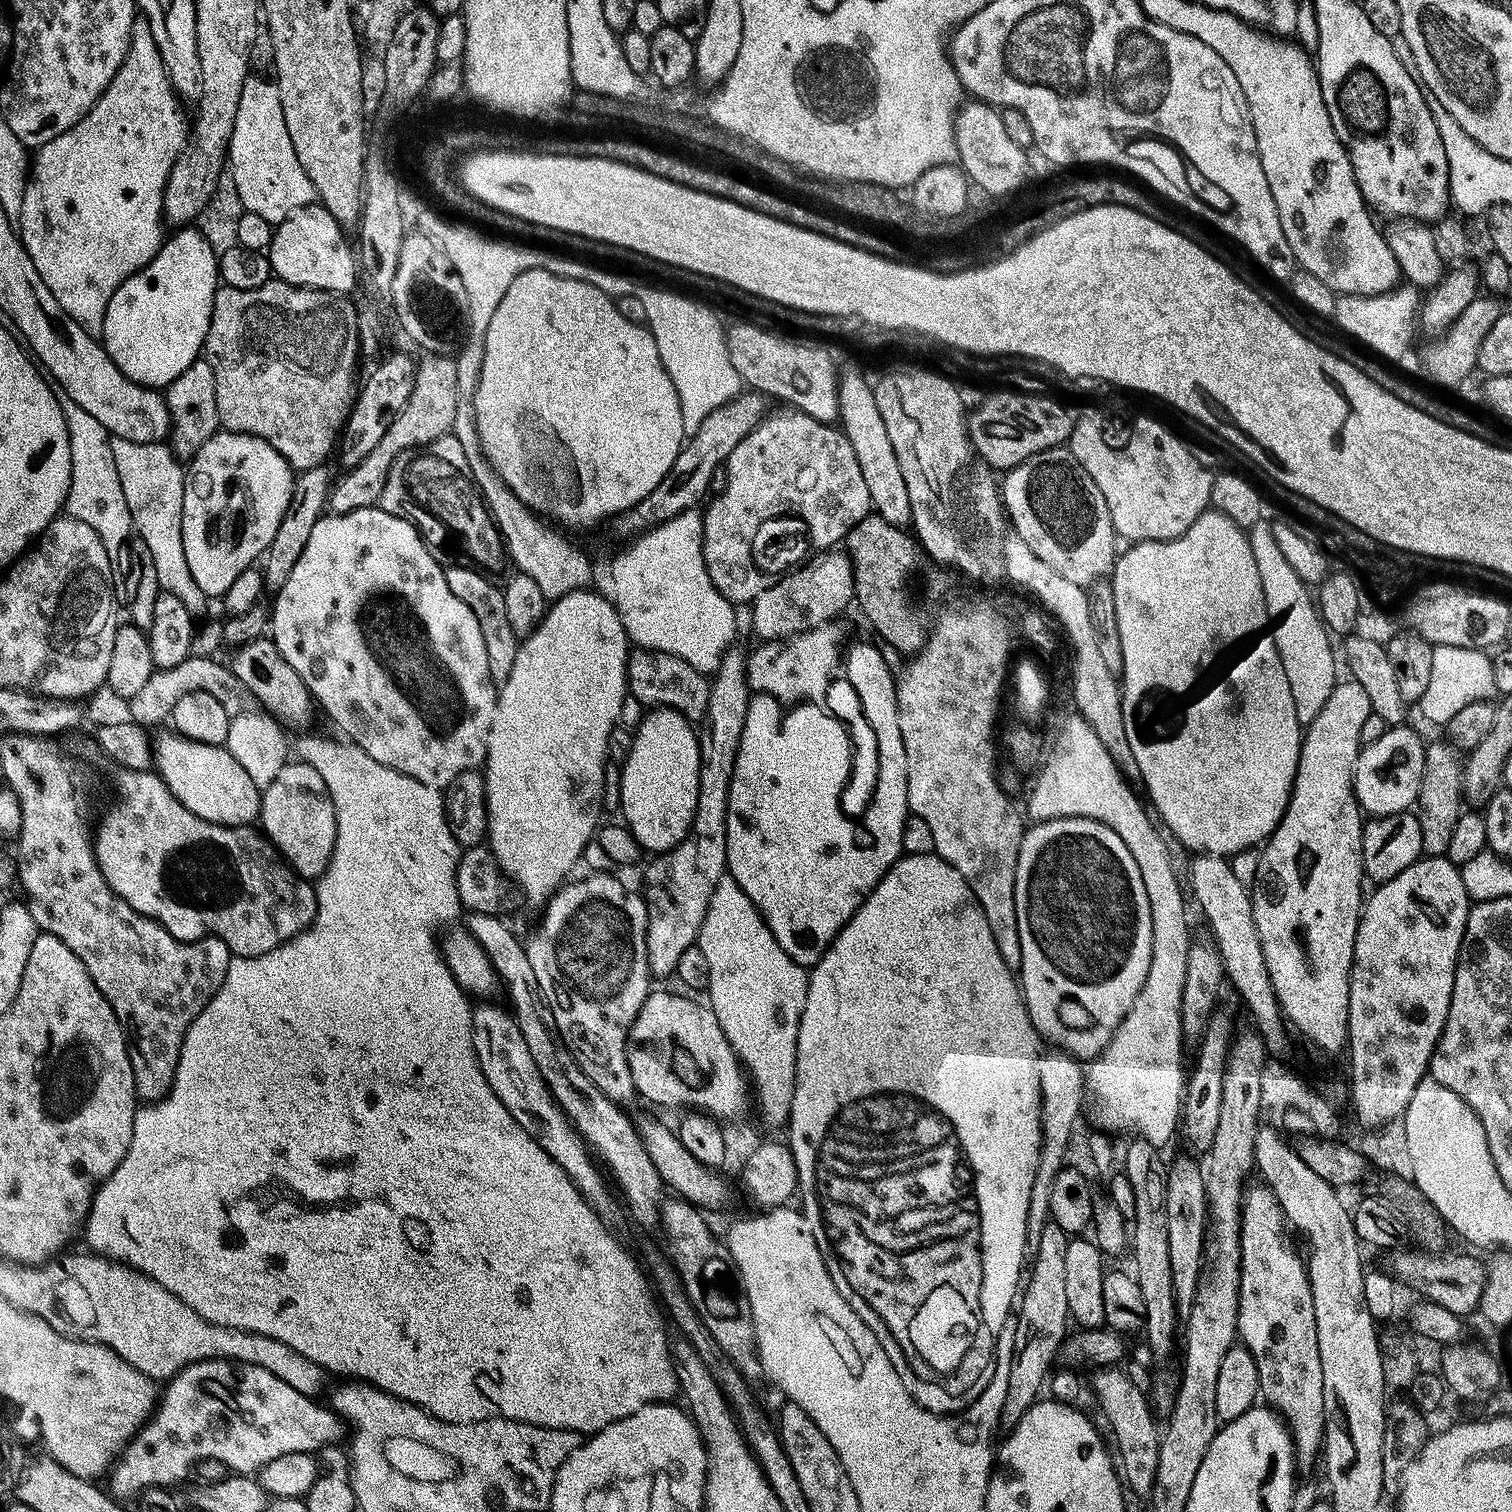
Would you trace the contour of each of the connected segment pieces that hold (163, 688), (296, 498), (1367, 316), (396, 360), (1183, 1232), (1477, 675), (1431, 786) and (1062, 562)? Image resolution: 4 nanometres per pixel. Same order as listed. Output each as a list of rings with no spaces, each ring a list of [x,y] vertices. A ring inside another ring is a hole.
[[[190,655],[182,662],[178,662],[178,666],[162,668],[153,672],[149,680],[138,690],[138,694],[134,694],[132,699],[127,701],[126,708],[129,712],[127,715],[133,724],[145,726],[160,724],[171,717],[175,703],[180,698],[194,691],[205,691],[207,694],[212,694],[218,698],[219,702],[228,706],[232,704],[231,700],[236,695],[241,695],[242,685],[227,663],[219,664],[212,656]]]
[[[328,466],[311,468],[295,477],[290,494],[290,506],[286,506],[286,514],[282,514],[282,523],[278,526],[278,534],[274,534],[262,560],[264,586],[269,593],[275,594],[282,586],[286,586],[286,578],[290,578],[290,570],[294,570],[298,558],[302,558],[302,550],[306,550],[306,542],[310,542],[314,526],[320,517],[325,515],[328,493],[333,483],[334,477]]]
[[[1402,284],[1376,296],[1337,295],[1333,321],[1352,337],[1368,346],[1383,361],[1400,361],[1406,354],[1416,330],[1422,298],[1415,285]]]
[[[398,352],[388,357],[382,364],[378,365],[367,378],[365,384],[359,387],[355,395],[353,405],[349,409],[348,419],[342,429],[338,456],[343,469],[358,466],[370,452],[380,443],[382,436],[386,434],[392,421],[399,411],[405,406],[408,396],[413,388],[415,359]]]
[[[1188,1156],[1171,1161],[1166,1186],[1166,1246],[1170,1246],[1170,1274],[1176,1315],[1187,1318],[1192,1312],[1202,1269],[1206,1264],[1206,1233],[1210,1228],[1208,1195],[1200,1165]]]
[[[1438,644],[1433,647],[1434,667],[1430,670],[1430,683],[1426,694],[1418,701],[1418,709],[1432,724],[1447,725],[1458,710],[1470,706],[1472,702],[1487,700],[1496,692],[1494,670],[1487,651],[1478,648],[1459,648]]]
[[[1436,740],[1433,744],[1431,741],[1425,747],[1422,782],[1414,805],[1416,817],[1422,826],[1424,851],[1428,856],[1443,856],[1447,853],[1454,826],[1458,826],[1460,813],[1466,808],[1462,753],[1455,743],[1444,740]]]
[[[1067,447],[1040,451],[1033,458],[1005,471],[1002,476],[1002,503],[1011,531],[1020,536],[1022,542],[1026,542],[1026,546],[1030,546],[1030,550],[1034,550],[1034,554],[1062,578],[1089,586],[1111,573],[1118,555],[1118,537],[1110,522],[1106,498],[1102,498],[1102,490],[1094,486],[1094,478],[1086,474],[1086,470]]]

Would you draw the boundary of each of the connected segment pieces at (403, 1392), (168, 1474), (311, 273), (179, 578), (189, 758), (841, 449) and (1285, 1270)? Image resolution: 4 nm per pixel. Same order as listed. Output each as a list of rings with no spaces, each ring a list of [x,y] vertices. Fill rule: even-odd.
[[[308,734],[297,735],[300,737],[296,740],[295,759],[299,763],[314,766],[314,770],[322,774],[326,782],[326,790],[330,790],[332,800],[339,801],[340,795],[344,792],[344,804],[342,800],[342,807],[336,814],[336,841],[332,857],[325,866],[323,874],[318,877],[318,884],[322,889],[322,902],[316,905],[316,916],[312,919],[312,925],[306,931],[298,933],[287,944],[278,946],[261,956],[238,956],[232,959],[226,970],[226,982],[202,1010],[202,1014],[196,1016],[187,1034],[184,1035],[184,1045],[178,1050],[180,1061],[176,1067],[176,1083],[173,1084],[171,1092],[163,1100],[148,1102],[137,1107],[132,1141],[126,1158],[122,1158],[114,1174],[110,1174],[97,1188],[96,1195],[92,1198],[92,1206],[88,1209],[88,1218],[82,1229],[82,1236],[88,1239],[88,1244],[92,1247],[89,1249],[93,1253],[107,1256],[110,1260],[136,1268],[151,1280],[157,1280],[163,1288],[170,1290],[170,1294],[182,1298],[186,1306],[202,1314],[202,1318],[206,1318],[212,1324],[262,1334],[286,1342],[290,1350],[298,1350],[298,1354],[310,1358],[310,1362],[324,1369],[325,1373],[337,1372],[340,1378],[355,1378],[365,1384],[372,1384],[383,1392],[397,1396],[400,1400],[418,1405],[425,1412],[446,1422],[469,1424],[479,1420],[493,1420],[495,1416],[501,1416],[507,1420],[537,1424],[543,1428],[561,1428],[571,1432],[591,1434],[601,1432],[607,1424],[613,1424],[634,1414],[644,1404],[671,1401],[672,1395],[677,1395],[678,1381],[674,1360],[670,1355],[670,1339],[668,1340],[668,1332],[664,1329],[666,1316],[654,1295],[653,1285],[645,1269],[641,1267],[638,1260],[636,1265],[635,1258],[620,1245],[620,1240],[616,1237],[619,1235],[604,1224],[602,1218],[567,1176],[566,1170],[511,1116],[510,1110],[502,1104],[480,1071],[479,1058],[476,1056],[475,1044],[472,1041],[474,1008],[472,1004],[468,1005],[469,997],[464,989],[458,986],[454,974],[450,974],[450,966],[446,966],[442,944],[438,939],[441,929],[451,925],[455,921],[452,919],[462,912],[456,889],[456,867],[462,849],[448,825],[441,789],[426,786],[426,782],[418,782],[418,778],[410,778],[398,770],[390,770],[382,766],[382,762],[374,762],[370,754],[366,754],[358,745],[351,742],[345,742],[343,739],[330,740],[326,736],[304,735]]]
[[[200,1360],[198,1363],[188,1364],[180,1372],[176,1373],[172,1379],[165,1385],[165,1392],[161,1393],[159,1402],[155,1410],[153,1411],[152,1417],[149,1422],[144,1425],[143,1428],[139,1430],[128,1441],[127,1447],[122,1452],[118,1460],[115,1461],[108,1478],[110,1478],[110,1486],[108,1485],[109,1491],[113,1497],[127,1500],[126,1498],[133,1495],[139,1495],[143,1489],[160,1486],[163,1488],[168,1488],[173,1486],[172,1484],[184,1479],[188,1472],[195,1467],[198,1461],[205,1460],[206,1458],[218,1458],[219,1461],[226,1462],[228,1468],[238,1474],[252,1474],[258,1471],[266,1463],[278,1458],[284,1454],[290,1453],[317,1453],[318,1449],[324,1448],[330,1444],[338,1443],[344,1436],[346,1436],[346,1424],[343,1417],[337,1415],[335,1411],[329,1408],[327,1405],[320,1405],[319,1401],[316,1401],[313,1397],[308,1397],[304,1394],[298,1394],[298,1390],[294,1387],[289,1386],[286,1382],[282,1382],[280,1378],[277,1378],[266,1370],[262,1366],[254,1366],[253,1363],[238,1363],[234,1360]]]
[[[319,202],[305,204],[304,207],[291,212],[282,223],[275,225],[272,233],[272,243],[266,249],[268,261],[272,263],[273,273],[287,284],[299,288],[317,288],[327,292],[341,294],[351,293],[351,288],[358,284],[358,260],[354,248],[348,245],[345,229],[325,210]]]
[[[117,436],[110,440],[110,458],[118,470],[118,482],[122,482],[135,535],[146,542],[150,554],[154,554],[154,570],[158,570],[161,589],[180,599],[186,610],[200,614],[206,597],[198,582],[194,582],[194,574],[190,574],[190,565],[186,562],[186,550],[182,550],[185,469],[181,461],[176,459],[167,443],[130,442]]]
[[[168,730],[165,736],[155,737],[154,768],[174,798],[178,798],[186,810],[198,814],[198,818],[206,818],[206,822],[238,828],[251,825],[259,817],[261,789],[250,779],[250,774],[234,762],[227,747],[188,740]]]
[[[773,411],[765,416],[763,422],[749,436],[742,438],[742,442],[734,446],[726,461],[728,481],[725,482],[720,496],[713,495],[712,505],[702,512],[702,554],[704,565],[710,574],[710,582],[714,582],[721,594],[736,606],[752,602],[774,583],[774,580],[760,578],[762,574],[758,574],[758,566],[754,566],[755,560],[762,554],[764,518],[778,516],[768,522],[768,528],[778,532],[778,543],[774,545],[774,552],[784,570],[793,570],[821,550],[839,545],[850,529],[872,512],[870,490],[866,490],[866,482],[858,467],[854,448],[841,429],[832,424],[818,422],[804,412],[784,411],[788,412]]]
[[[1249,1187],[1244,1194],[1244,1207],[1240,1209],[1240,1297],[1236,1331],[1238,1340],[1254,1358],[1260,1379],[1259,1395],[1267,1407],[1282,1417],[1292,1433],[1292,1447],[1296,1450],[1296,1463],[1301,1469],[1317,1462],[1324,1441],[1324,1404],[1321,1355],[1318,1350],[1318,1326],[1314,1318],[1312,1287],[1303,1255],[1296,1253],[1294,1245],[1284,1233],[1284,1211],[1271,1188]]]

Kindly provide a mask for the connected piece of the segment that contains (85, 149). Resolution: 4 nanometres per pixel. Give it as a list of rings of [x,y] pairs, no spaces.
[[[136,22],[128,57],[98,103],[70,130],[35,149],[22,198],[18,235],[42,282],[50,286],[62,310],[90,333],[103,333],[106,306],[110,306],[114,290],[130,274],[149,264],[166,239],[164,191],[182,147],[180,135],[186,132],[186,120],[184,124],[176,103],[178,97],[154,46],[152,31],[147,23]]]

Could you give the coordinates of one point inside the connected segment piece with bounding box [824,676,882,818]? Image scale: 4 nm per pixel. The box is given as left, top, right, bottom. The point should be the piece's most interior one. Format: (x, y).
(841, 699)

